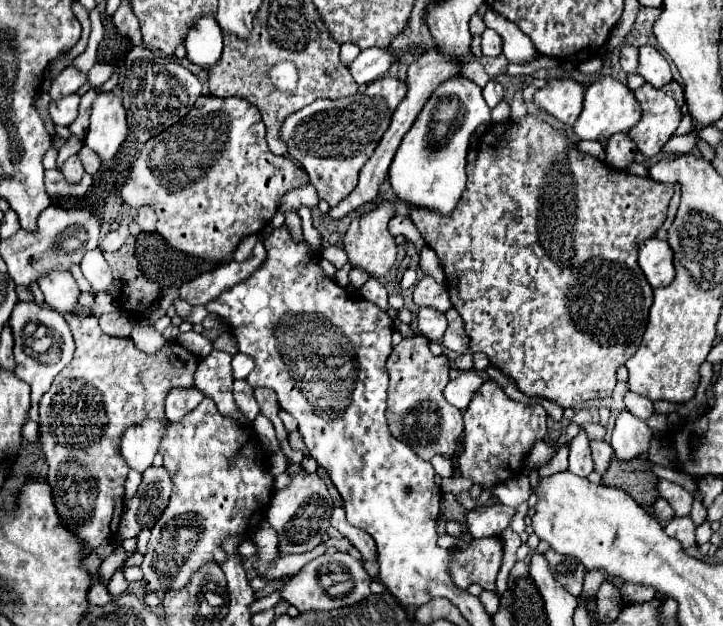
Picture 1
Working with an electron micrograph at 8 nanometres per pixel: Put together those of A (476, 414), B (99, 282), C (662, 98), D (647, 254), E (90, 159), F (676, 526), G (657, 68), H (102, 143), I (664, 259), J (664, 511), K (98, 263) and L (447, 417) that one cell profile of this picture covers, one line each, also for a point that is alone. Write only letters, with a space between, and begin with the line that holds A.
A
B K
C
D I
E
F
G
H
J
L

